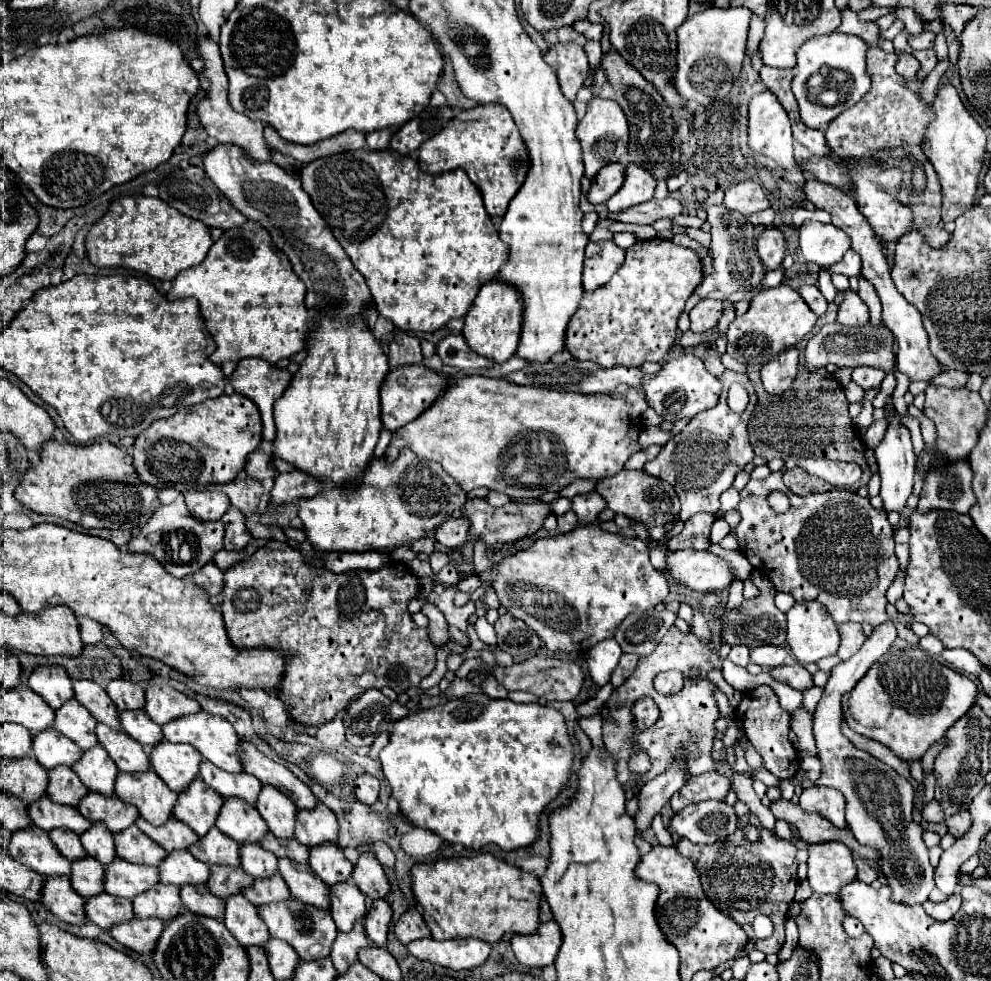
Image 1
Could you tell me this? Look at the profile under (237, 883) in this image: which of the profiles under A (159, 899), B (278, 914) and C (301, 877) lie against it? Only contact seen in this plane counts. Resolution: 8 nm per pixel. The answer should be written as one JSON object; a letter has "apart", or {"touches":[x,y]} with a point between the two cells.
{"A":"apart","B":"apart","C":"apart"}

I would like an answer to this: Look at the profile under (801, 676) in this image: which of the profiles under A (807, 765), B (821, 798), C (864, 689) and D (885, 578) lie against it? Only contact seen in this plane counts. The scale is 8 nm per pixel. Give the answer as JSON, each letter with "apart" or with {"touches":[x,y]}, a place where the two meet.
{"A":"apart","B":"apart","C":"apart","D":"apart"}

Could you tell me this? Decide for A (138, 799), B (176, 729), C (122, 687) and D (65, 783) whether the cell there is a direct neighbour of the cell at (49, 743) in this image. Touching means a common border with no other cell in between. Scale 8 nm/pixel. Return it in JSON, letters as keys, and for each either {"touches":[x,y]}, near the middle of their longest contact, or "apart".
{"A":"apart","B":"apart","C":"apart","D":{"touches":[59,766]}}

